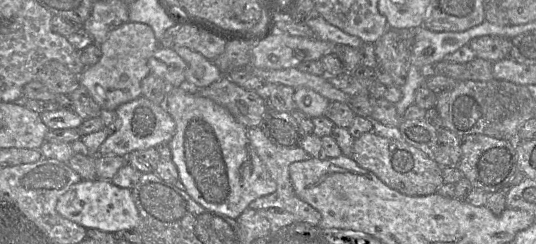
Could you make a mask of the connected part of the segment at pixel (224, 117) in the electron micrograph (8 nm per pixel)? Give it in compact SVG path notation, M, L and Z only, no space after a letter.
M188 87L171 88L165 101L165 109L175 122L175 134L168 142L171 159L177 167L179 181L189 196L202 207L237 219L255 199L276 190L276 183L253 148L245 126L240 124L224 107L199 96L197 90Z

